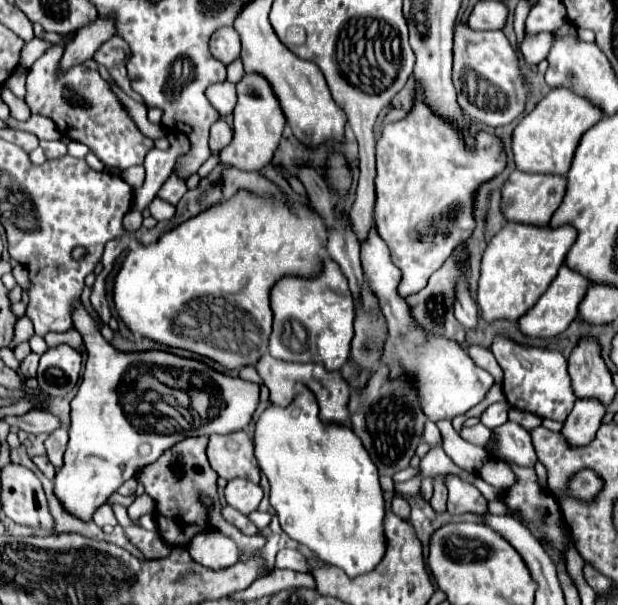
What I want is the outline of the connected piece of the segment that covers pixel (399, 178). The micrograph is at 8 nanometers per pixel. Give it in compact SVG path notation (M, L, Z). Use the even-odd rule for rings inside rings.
M421 96L403 120L383 128L377 142L375 228L389 246L393 264L401 270L399 296L407 298L425 288L429 276L443 266L453 248L469 238L475 228L471 216L475 190L503 168L505 152L495 136L479 132L467 146L449 122L427 110Z

